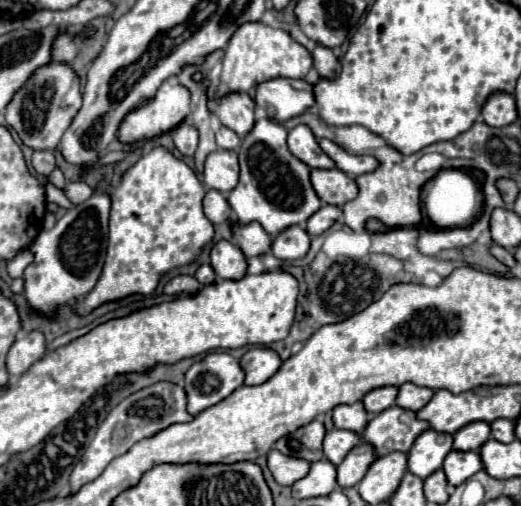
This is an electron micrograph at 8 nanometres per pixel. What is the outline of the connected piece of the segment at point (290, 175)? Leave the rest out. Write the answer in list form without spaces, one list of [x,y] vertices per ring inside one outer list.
[[[269,118],[255,122],[255,130],[243,138],[239,148],[241,178],[235,190],[229,192],[229,206],[241,224],[259,222],[267,234],[277,236],[289,226],[305,224],[323,202],[315,194],[309,172],[311,168],[297,160],[287,148],[287,128]]]

